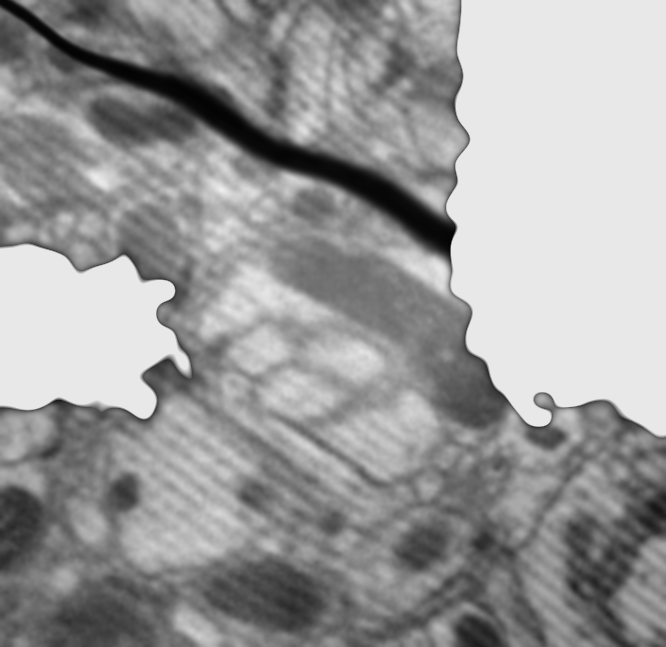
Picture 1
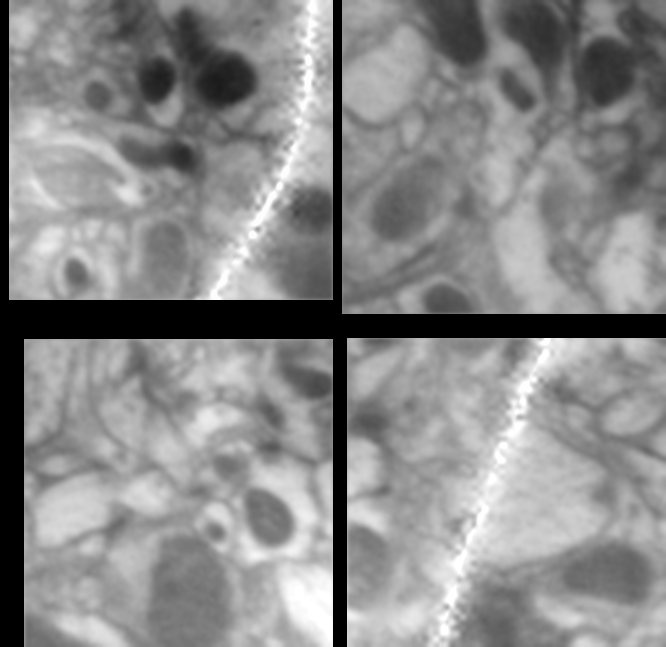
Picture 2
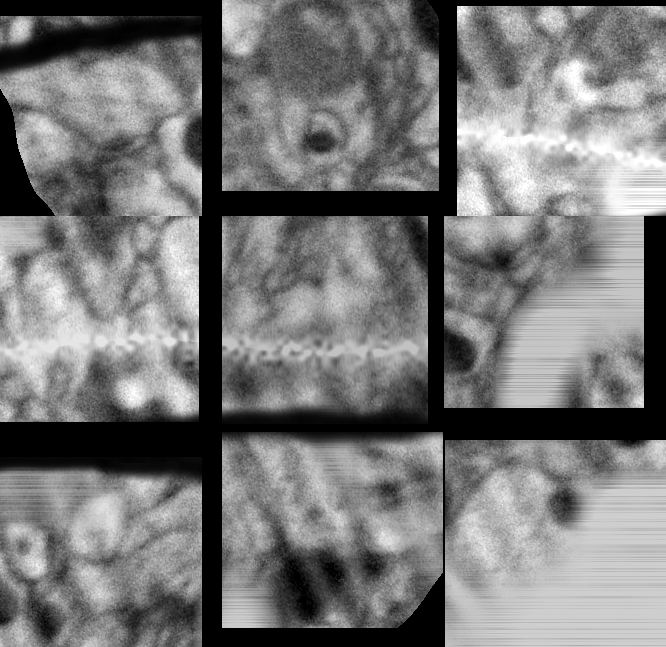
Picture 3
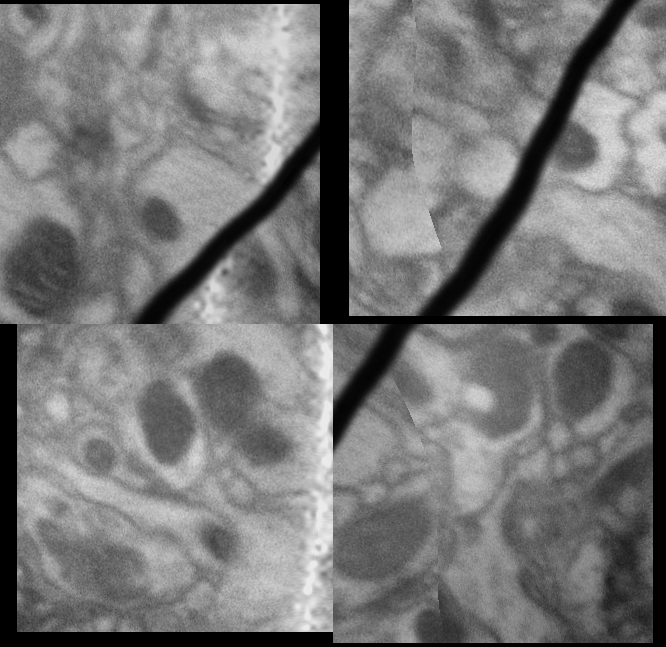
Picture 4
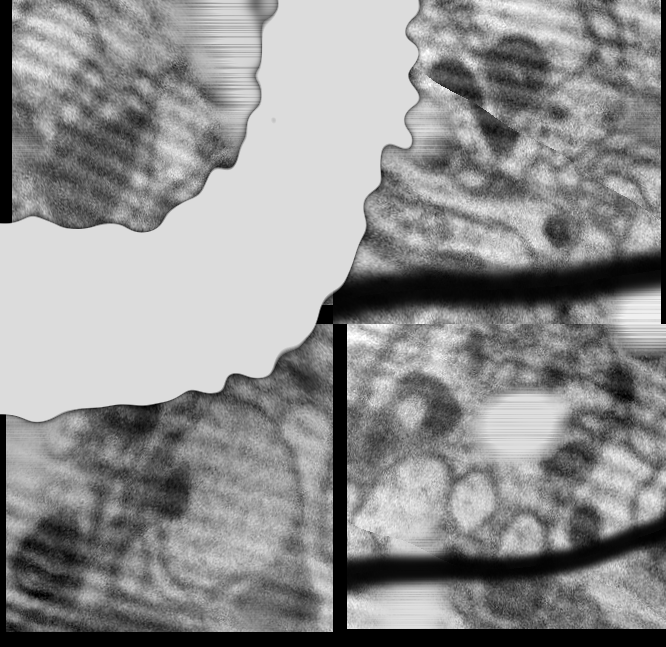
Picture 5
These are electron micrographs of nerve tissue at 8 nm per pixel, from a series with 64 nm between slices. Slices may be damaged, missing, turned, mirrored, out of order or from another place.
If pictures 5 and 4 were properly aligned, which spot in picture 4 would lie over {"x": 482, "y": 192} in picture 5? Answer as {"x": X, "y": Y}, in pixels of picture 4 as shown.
{"x": 145, "y": 496}

